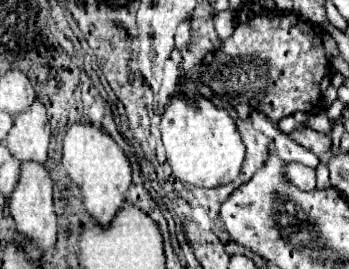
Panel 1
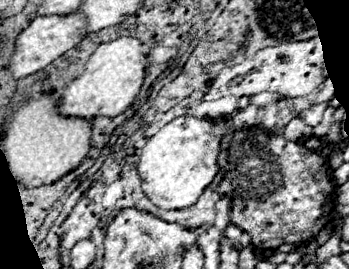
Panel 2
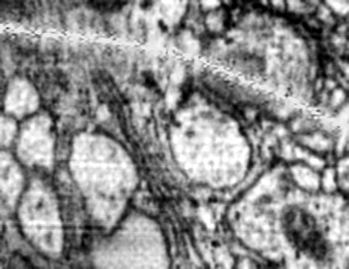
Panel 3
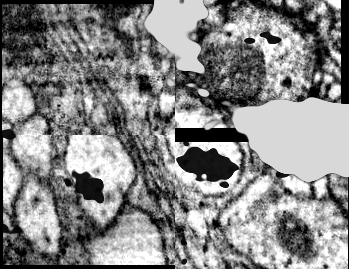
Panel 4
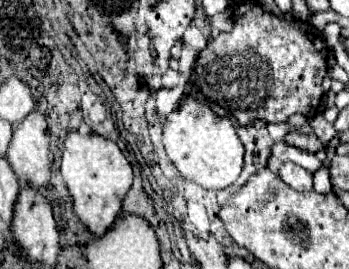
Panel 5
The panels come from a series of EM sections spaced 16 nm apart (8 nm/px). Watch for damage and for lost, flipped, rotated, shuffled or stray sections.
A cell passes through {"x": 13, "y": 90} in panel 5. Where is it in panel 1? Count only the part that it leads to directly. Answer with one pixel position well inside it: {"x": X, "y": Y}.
{"x": 14, "y": 94}

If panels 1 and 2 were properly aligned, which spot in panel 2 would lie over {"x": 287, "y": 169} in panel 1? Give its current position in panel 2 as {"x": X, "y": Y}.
{"x": 193, "y": 251}

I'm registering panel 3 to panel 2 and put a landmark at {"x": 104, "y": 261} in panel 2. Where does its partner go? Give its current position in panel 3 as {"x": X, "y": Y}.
{"x": 265, "y": 254}

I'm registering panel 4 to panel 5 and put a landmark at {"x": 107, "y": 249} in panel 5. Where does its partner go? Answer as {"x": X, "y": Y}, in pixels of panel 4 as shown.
{"x": 110, "y": 245}

